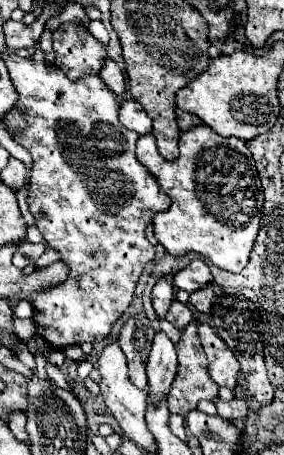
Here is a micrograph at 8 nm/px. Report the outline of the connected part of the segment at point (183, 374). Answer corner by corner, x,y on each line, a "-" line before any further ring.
191,321
185,331
183,331
183,337
177,345
177,355
179,355
179,369
177,369
177,377
171,385
171,393
167,395
167,407
171,413
179,413
179,415
187,415
191,409
197,409
199,401
201,399
215,399
217,393
219,393
219,387
217,383
209,377
207,373
207,359
205,359
205,353
203,353
203,347
199,343
199,337
197,337
197,321

